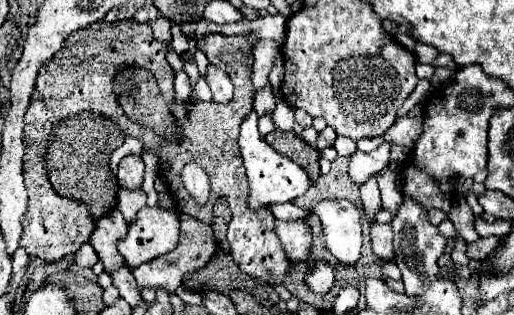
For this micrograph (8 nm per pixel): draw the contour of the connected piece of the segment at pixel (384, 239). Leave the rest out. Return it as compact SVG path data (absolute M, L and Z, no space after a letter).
M372 223L370 227L370 237L372 237L372 251L380 259L392 259L392 225L388 223Z

